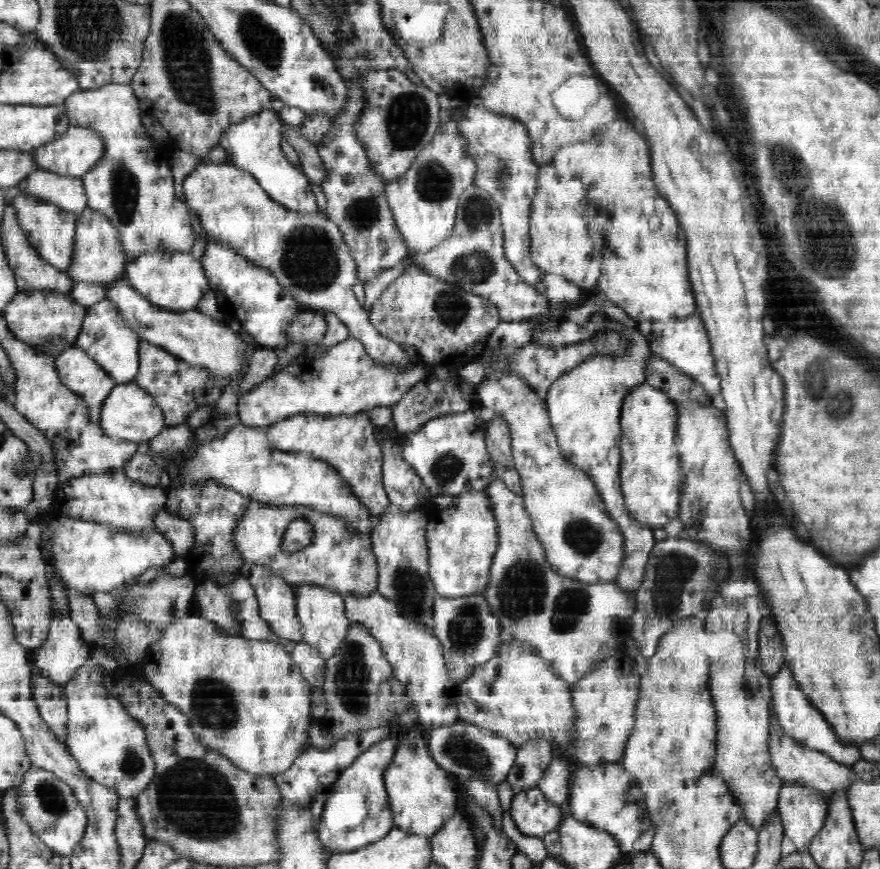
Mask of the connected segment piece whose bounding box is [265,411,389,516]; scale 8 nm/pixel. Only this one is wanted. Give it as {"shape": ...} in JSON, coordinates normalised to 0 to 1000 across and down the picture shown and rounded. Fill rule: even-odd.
{"shape":[[[419,473],[399,478],[338,476],[309,487],[301,499],[310,517],[322,521],[344,521],[370,532],[389,549],[391,558],[419,587],[422,594],[434,593],[440,586],[442,574],[434,552],[435,521],[433,511],[427,506]]]}

